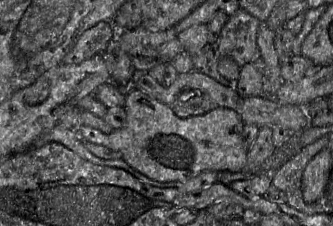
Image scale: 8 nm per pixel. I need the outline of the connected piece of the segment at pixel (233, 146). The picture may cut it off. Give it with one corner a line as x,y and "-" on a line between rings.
137,88
125,95
123,108
126,120
121,128
106,134
83,125
78,136
84,142
119,151
132,168
160,182
182,181
204,171
244,171
248,150
243,138
245,123
234,110
215,107
202,115
180,118
170,106

